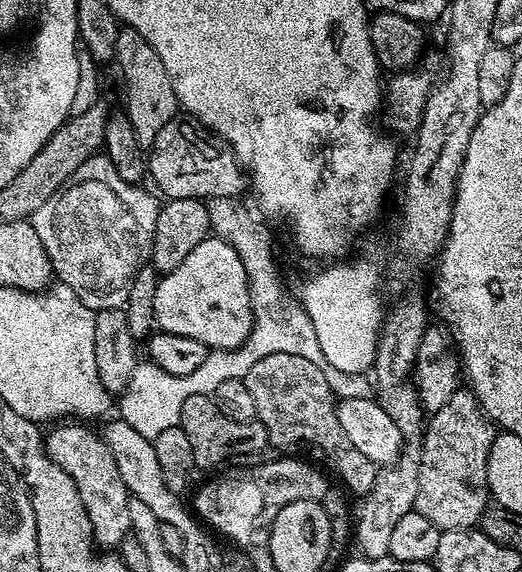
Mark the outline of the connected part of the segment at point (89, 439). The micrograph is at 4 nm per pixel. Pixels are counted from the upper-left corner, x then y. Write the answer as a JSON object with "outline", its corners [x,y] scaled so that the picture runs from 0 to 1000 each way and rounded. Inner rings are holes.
{"outline":[[[121,738],[115,741],[121,741],[115,748],[105,748],[98,757],[94,753],[88,757],[90,790],[102,801],[102,808],[109,808],[109,815],[117,815],[117,822],[125,822],[125,829],[132,829],[132,836],[140,836],[182,932],[184,953],[205,962],[218,960],[251,930],[247,878],[253,869],[243,858],[239,843],[220,813],[216,794],[209,787],[209,780],[199,773],[195,760],[188,753],[180,755],[174,748],[163,748],[155,743],[161,740],[155,738]]]}

